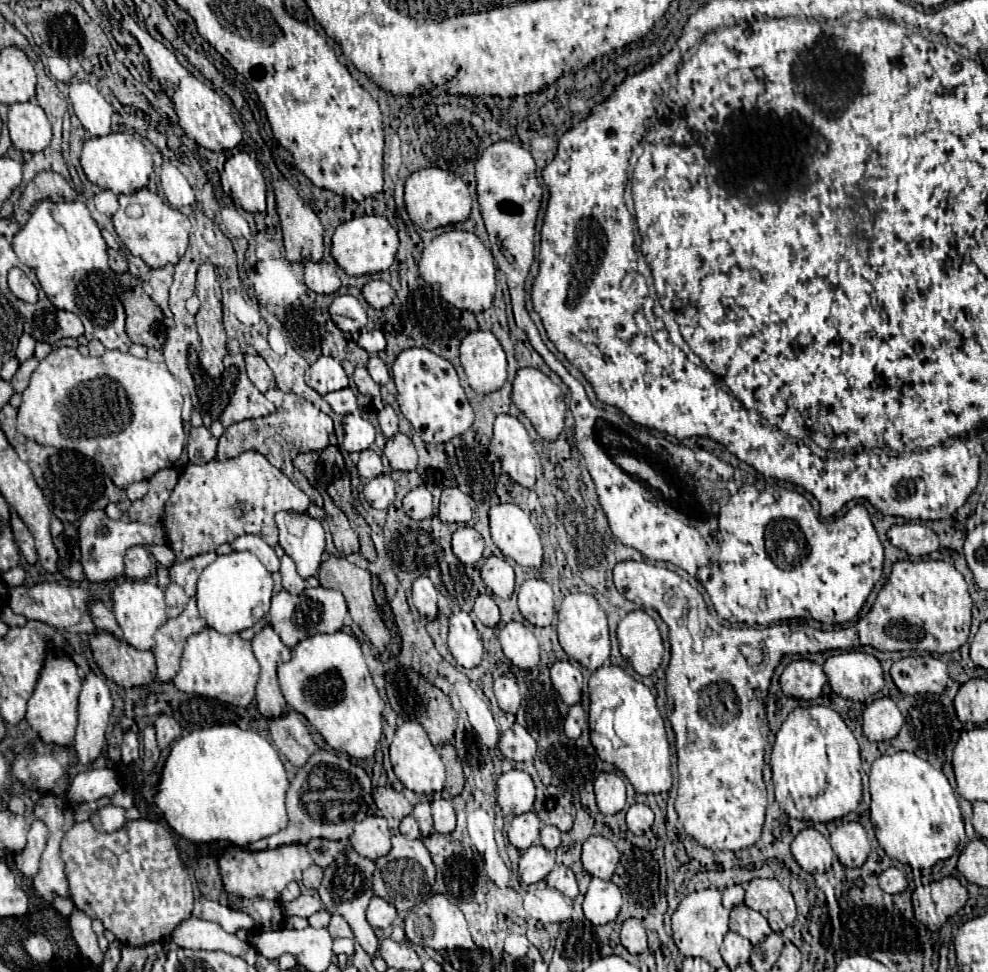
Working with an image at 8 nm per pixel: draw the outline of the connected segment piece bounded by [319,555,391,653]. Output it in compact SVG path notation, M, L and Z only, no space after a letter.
M331 555L325 563L321 563L319 583L321 583L323 587L327 587L327 589L337 589L337 591L343 593L343 597L345 597L345 601L347 601L347 607L349 607L351 619L359 625L359 629L363 631L365 639L367 639L379 653L383 653L385 647L387 647L387 643L389 643L389 639L391 639L391 635L389 635L389 631L387 631L387 627L385 627L385 623L383 623L379 611L377 611L377 605L375 605L375 599L373 599L373 591L371 591L371 575L369 575L365 569L361 569L361 567L357 567L357 565L353 565L353 563L349 563L345 557L335 557L335 555Z

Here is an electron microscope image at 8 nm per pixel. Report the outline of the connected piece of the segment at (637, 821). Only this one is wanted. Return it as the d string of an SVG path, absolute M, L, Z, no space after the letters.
M635 803L627 809L627 827L631 833L635 835L643 835L645 831L649 831L653 825L653 811L643 805L643 803Z

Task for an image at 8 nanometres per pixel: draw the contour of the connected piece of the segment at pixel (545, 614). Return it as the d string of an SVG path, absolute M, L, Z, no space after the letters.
M527 579L519 589L519 611L535 627L547 627L553 621L553 591L543 579Z

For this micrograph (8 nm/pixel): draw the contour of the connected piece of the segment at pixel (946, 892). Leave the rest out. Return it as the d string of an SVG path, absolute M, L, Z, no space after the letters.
M955 877L922 884L912 893L915 917L931 931L939 931L951 915L965 907L965 901L967 889Z

